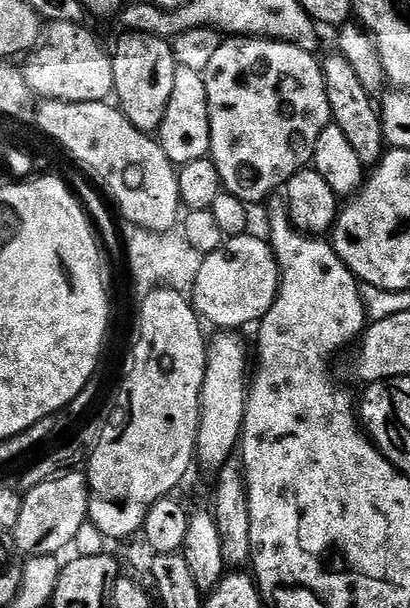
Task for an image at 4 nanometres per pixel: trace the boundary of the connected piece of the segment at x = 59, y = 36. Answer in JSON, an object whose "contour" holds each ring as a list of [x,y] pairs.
{"contour":[[[60,21],[49,25],[56,38],[45,42],[31,53],[22,71],[33,93],[55,96],[65,102],[90,103],[107,101],[114,91],[112,56],[104,52],[97,38],[85,25]]]}

